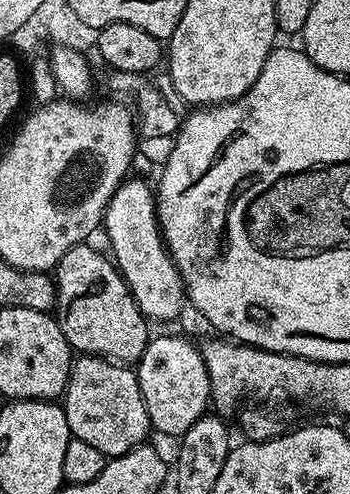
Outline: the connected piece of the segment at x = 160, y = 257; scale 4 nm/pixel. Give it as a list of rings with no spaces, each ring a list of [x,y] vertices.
[[[127,178],[121,183],[106,206],[106,217],[104,220],[104,232],[106,239],[110,242],[109,254],[119,271],[126,278],[128,289],[136,301],[136,305],[142,310],[147,320],[174,319],[182,311],[182,303],[187,302],[186,288],[182,285],[182,278],[176,269],[174,260],[170,257],[170,251],[166,248],[166,242],[162,239],[162,230],[158,227],[158,204],[155,192],[142,179]]]

